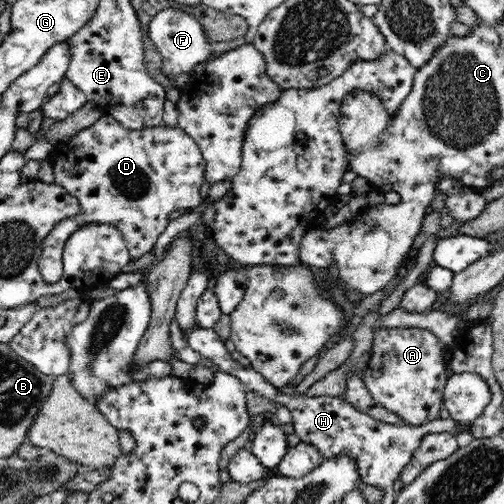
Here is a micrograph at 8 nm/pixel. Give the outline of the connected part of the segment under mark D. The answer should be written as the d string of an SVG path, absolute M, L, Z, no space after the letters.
M102 113L94 124L83 128L73 137L56 143L49 152L49 162L55 175L55 183L78 199L80 210L65 222L54 225L44 237L38 268L41 278L54 284L63 273L63 248L69 236L82 225L106 223L116 228L122 236L125 252L131 260L150 252L164 232L170 213L179 208L195 209L203 198L200 186L205 181L206 161L196 141L180 127L155 126L130 130L110 115Z

